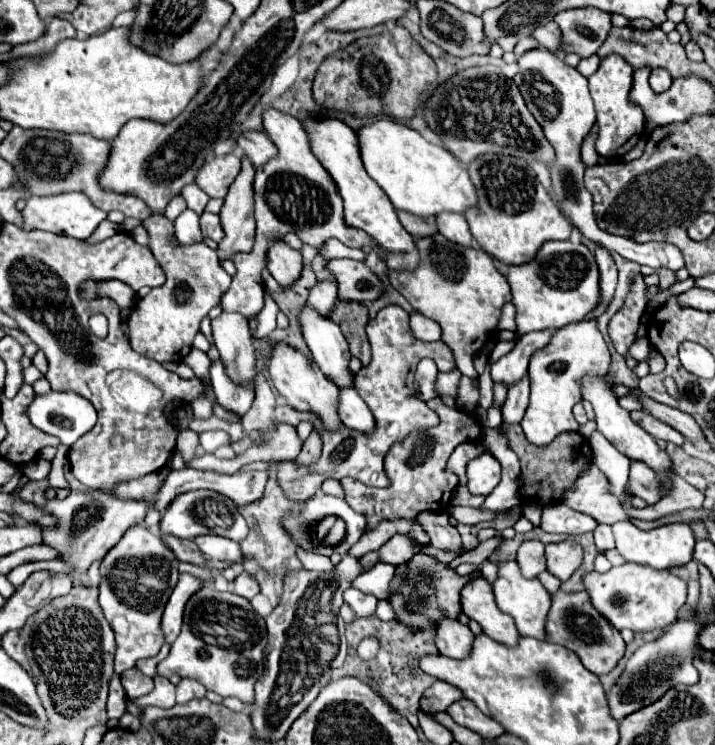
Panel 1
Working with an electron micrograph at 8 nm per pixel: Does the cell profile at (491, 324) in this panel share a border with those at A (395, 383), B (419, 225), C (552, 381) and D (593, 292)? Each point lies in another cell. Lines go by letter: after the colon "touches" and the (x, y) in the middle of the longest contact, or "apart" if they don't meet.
A: touches (451, 351)
B: touches (427, 236)
C: apart
D: touches (510, 287)

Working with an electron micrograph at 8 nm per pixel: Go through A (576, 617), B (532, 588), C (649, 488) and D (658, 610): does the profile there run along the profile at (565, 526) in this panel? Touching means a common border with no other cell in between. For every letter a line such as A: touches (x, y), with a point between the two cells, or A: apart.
A: apart
B: apart
C: apart
D: apart

